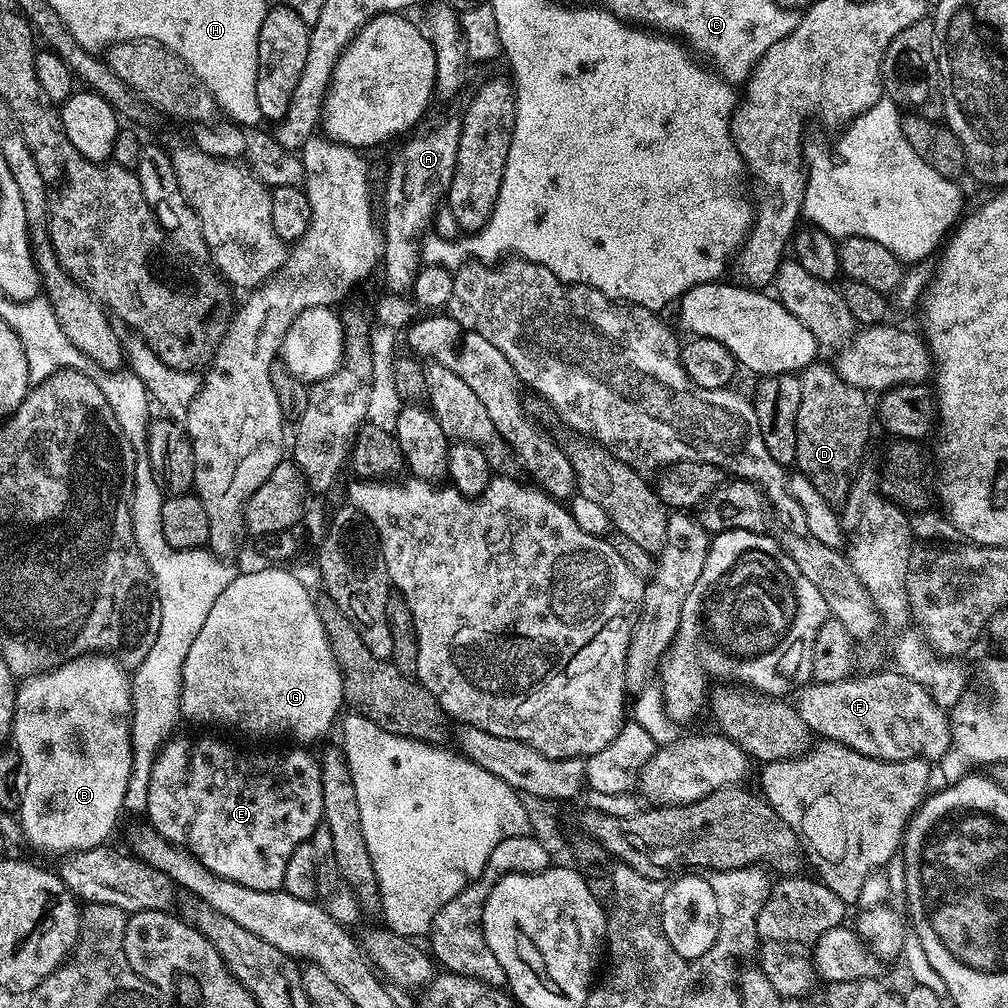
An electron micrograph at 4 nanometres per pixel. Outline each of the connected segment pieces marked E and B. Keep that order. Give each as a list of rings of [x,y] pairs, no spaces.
[[[169,739],[161,748],[150,770],[147,823],[163,840],[187,850],[215,876],[250,890],[281,891],[290,854],[298,845],[311,841],[314,830],[322,824],[322,778],[317,757],[308,753],[311,751],[296,750],[300,752],[251,760],[220,740],[200,740],[192,745],[176,739]]]
[[[83,654],[50,667],[47,671],[33,672],[32,675],[23,677],[16,689],[10,740],[14,745],[14,751],[20,755],[20,767],[24,771],[18,809],[23,839],[25,841],[28,839],[36,848],[45,848],[48,852],[56,852],[55,854],[81,852],[87,848],[101,847],[107,841],[104,839],[111,834],[120,812],[122,813],[126,798],[126,786],[130,782],[130,774],[132,773],[132,685],[129,673],[111,655]]]

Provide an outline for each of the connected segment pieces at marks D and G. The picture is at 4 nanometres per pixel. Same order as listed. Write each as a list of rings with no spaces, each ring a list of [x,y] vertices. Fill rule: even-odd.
[[[822,360],[805,367],[800,377],[802,403],[795,423],[795,454],[798,472],[811,482],[822,498],[833,506],[848,499],[856,468],[868,442],[874,422],[867,393],[852,387],[839,372]]]
[[[264,566],[257,572],[241,571],[222,594],[214,598],[214,606],[206,617],[202,631],[198,638],[194,638],[190,645],[190,654],[186,654],[186,662],[182,666],[182,686],[180,687],[180,714],[186,721],[193,720],[196,724],[213,724],[216,728],[229,728],[232,732],[241,732],[244,736],[289,736],[297,740],[297,745],[312,746],[315,740],[320,740],[332,728],[332,723],[341,715],[340,708],[345,707],[344,687],[342,686],[342,674],[336,665],[334,654],[330,650],[330,642],[326,630],[322,626],[322,618],[317,601],[312,601],[308,588],[284,566]]]

